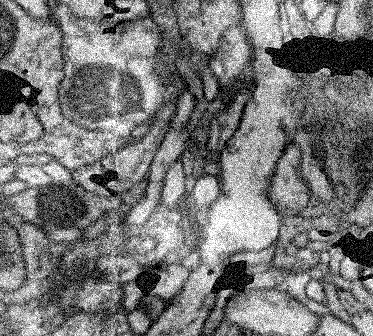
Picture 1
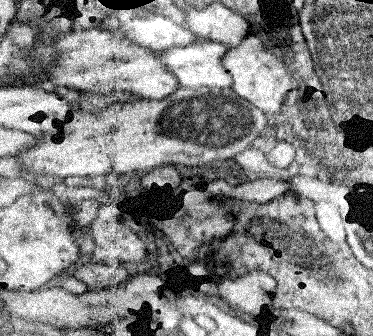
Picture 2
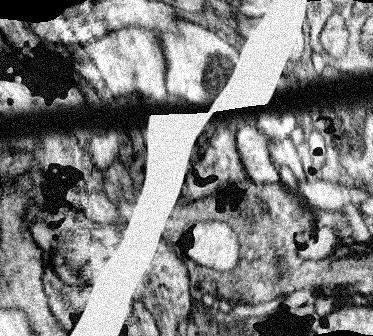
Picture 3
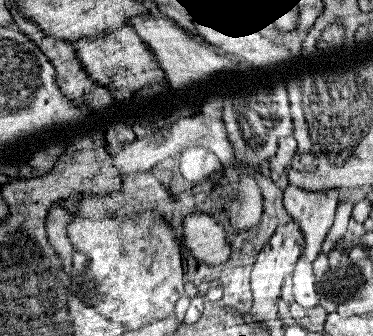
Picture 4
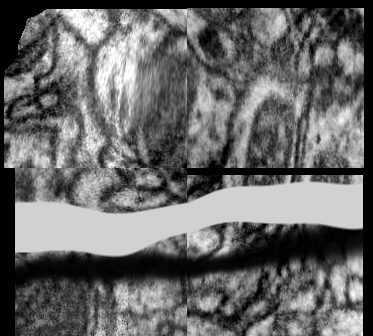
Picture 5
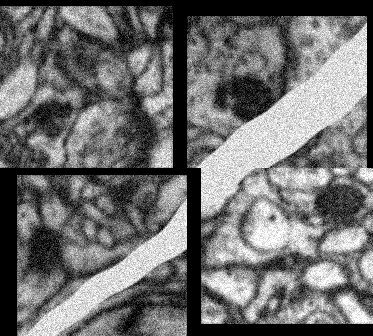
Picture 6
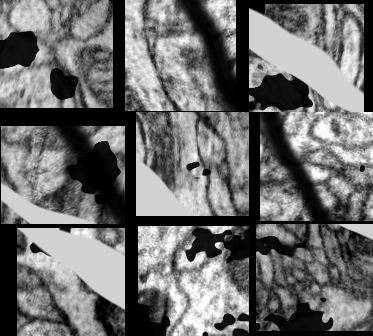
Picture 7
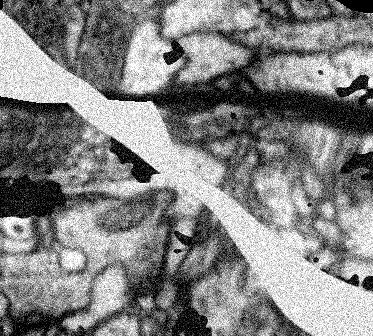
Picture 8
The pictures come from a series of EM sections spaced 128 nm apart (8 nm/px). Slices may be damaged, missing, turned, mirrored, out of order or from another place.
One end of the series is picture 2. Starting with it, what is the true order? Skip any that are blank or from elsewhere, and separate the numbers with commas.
2, 8, 3, 4, 5, 7, 1, 6

